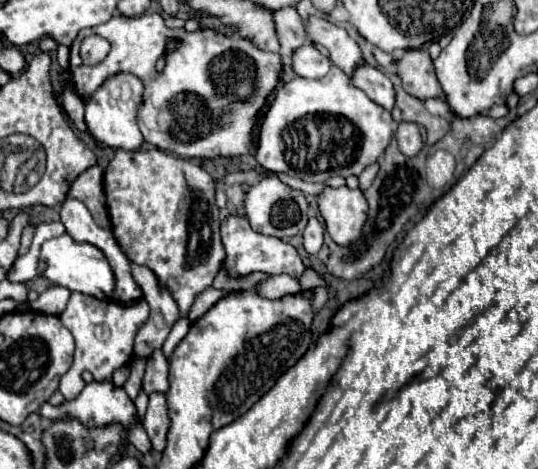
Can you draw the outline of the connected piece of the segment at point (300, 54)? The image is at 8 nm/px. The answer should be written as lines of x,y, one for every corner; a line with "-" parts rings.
311,42
293,52
293,72
303,78
323,78
331,68
331,60
325,58

